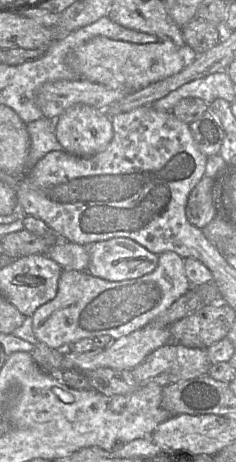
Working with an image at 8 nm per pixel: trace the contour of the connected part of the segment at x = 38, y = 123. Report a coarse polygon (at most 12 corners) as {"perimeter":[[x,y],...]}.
{"perimeter":[[55,120],[26,124],[30,136],[27,170],[48,152],[63,150]]}

